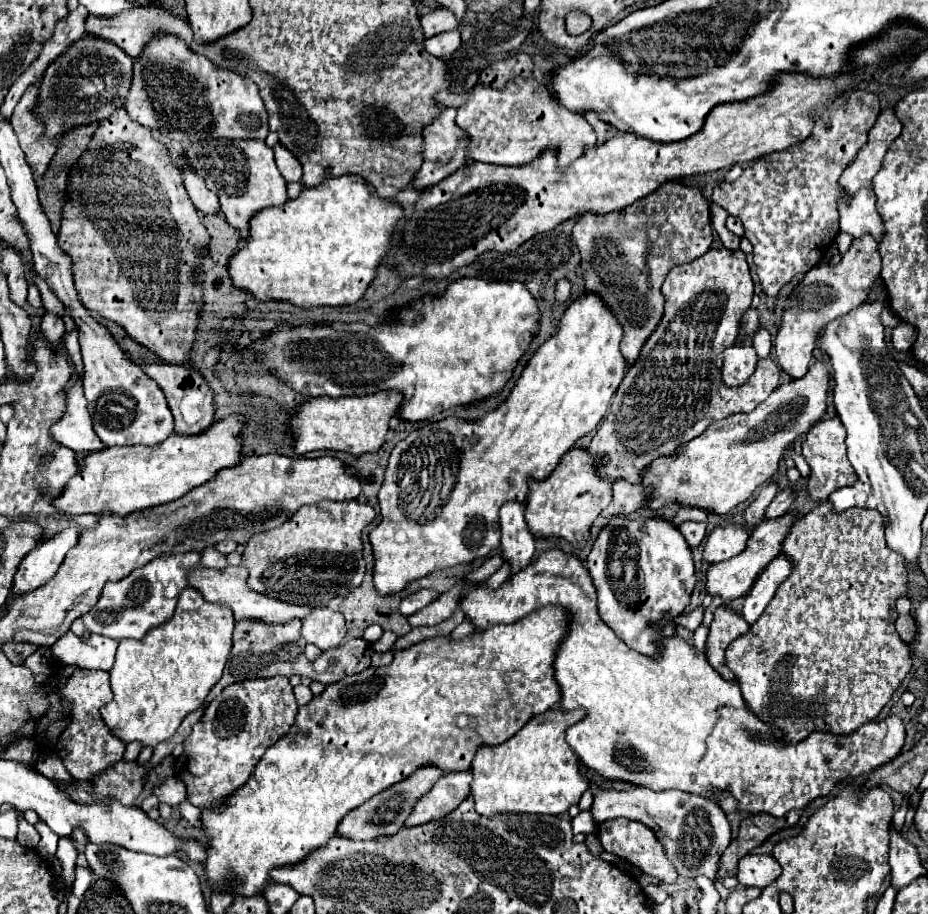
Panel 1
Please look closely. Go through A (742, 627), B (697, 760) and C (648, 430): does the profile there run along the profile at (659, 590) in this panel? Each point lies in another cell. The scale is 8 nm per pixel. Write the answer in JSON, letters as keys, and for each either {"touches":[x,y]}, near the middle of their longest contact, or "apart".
{"A":"apart","B":{"touches":[613,629]},"C":"apart"}

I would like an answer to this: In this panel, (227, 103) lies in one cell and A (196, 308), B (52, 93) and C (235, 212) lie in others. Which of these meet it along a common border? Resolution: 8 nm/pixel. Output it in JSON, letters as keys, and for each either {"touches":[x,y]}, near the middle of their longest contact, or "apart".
{"A":{"touches":[136,119]},"B":{"touches":[131,84]},"C":{"touches":[226,138]}}

